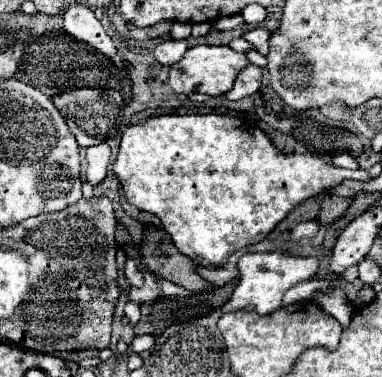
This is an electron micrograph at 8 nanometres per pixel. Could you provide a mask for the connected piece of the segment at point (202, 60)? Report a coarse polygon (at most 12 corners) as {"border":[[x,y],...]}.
{"border":[[193,46],[169,70],[177,94],[223,96],[249,64],[229,46]]}

